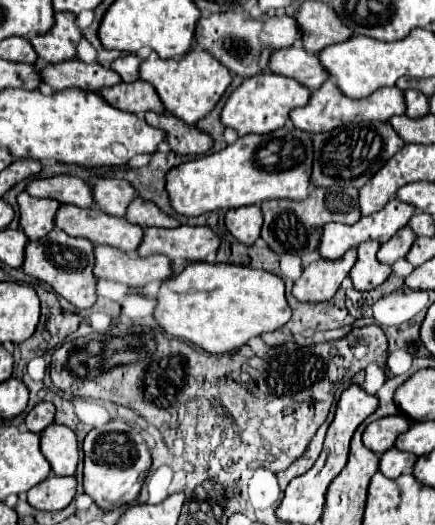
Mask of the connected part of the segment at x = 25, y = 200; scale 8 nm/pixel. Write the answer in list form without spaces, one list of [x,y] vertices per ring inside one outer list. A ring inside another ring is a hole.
[[[21,192],[17,196],[17,204],[19,204],[19,228],[27,234],[29,240],[39,240],[49,230],[53,230],[53,216],[59,208],[57,200],[31,198],[27,192]]]

